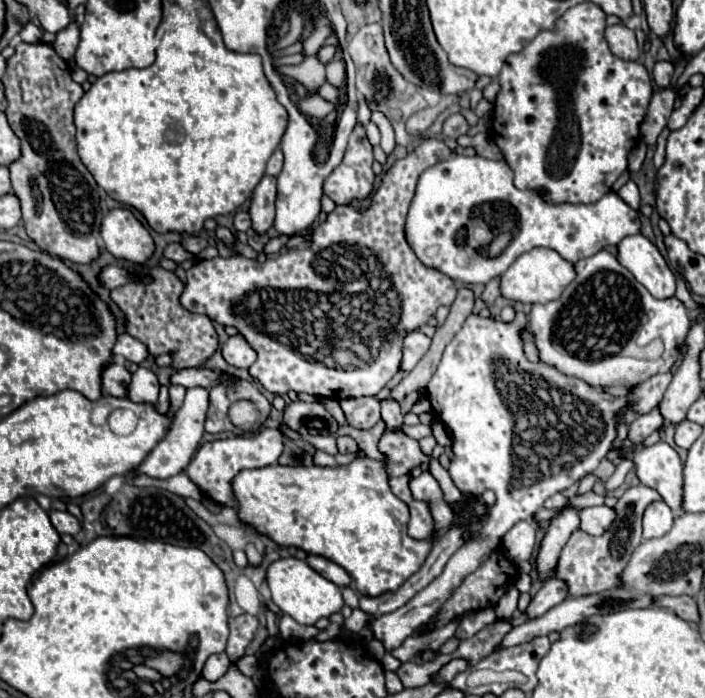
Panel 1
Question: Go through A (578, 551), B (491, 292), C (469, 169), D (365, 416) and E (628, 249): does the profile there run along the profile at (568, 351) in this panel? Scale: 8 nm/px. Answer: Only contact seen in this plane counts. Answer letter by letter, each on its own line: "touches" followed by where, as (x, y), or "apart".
A: apart
B: apart
C: touches (592, 255)
D: apart
E: touches (638, 280)

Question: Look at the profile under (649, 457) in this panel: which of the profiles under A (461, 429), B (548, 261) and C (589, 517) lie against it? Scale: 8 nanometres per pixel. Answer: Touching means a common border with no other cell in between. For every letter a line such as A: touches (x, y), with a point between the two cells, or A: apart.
A: touches (617, 431)
B: apart
C: apart

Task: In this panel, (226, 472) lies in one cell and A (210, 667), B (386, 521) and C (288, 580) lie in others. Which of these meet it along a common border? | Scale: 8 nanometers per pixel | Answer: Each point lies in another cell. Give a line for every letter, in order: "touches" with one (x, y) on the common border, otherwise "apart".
A: apart
B: touches (238, 472)
C: apart

